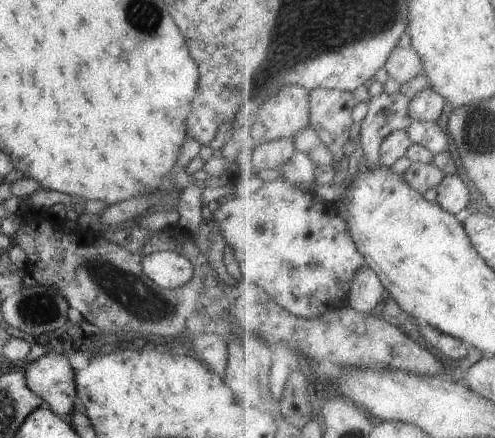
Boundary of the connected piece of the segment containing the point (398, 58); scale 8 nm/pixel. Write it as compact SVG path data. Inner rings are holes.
M396 47L396 50L390 55L386 68L391 74L391 78L400 83L407 83L420 73L424 72L424 61L420 53L412 48Z

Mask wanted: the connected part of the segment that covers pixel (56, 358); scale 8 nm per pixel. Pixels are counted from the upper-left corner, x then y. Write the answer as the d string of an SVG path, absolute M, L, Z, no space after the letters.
M48 351L45 355L27 362L24 378L27 387L49 404L49 408L68 418L79 406L74 382L74 369L65 354Z

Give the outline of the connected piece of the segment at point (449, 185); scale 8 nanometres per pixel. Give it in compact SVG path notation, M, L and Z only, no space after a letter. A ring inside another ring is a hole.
M447 175L437 190L437 201L448 212L460 214L462 210L473 208L472 192L470 186L462 180L462 176Z

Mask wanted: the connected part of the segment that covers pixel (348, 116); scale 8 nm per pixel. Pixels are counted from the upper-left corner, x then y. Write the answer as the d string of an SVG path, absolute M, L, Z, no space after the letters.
M320 87L311 91L311 126L332 149L337 160L346 158L344 146L348 146L354 128L354 108L358 100L352 91Z

